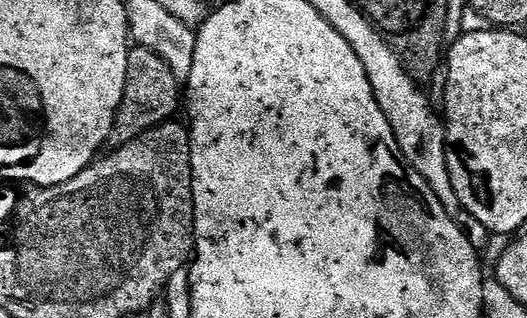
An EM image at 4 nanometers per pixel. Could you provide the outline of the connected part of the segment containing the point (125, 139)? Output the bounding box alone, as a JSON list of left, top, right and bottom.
[109,47,181,149]

